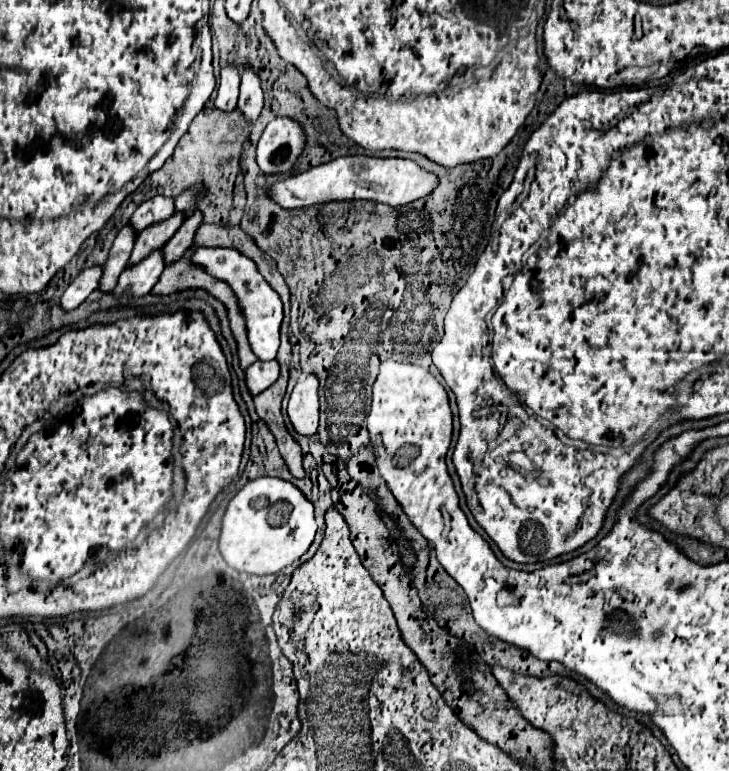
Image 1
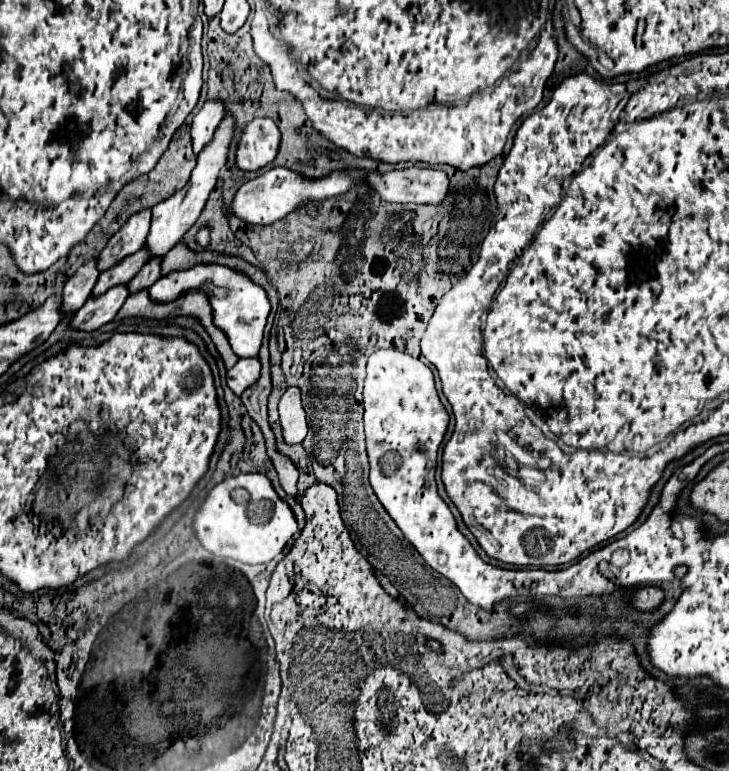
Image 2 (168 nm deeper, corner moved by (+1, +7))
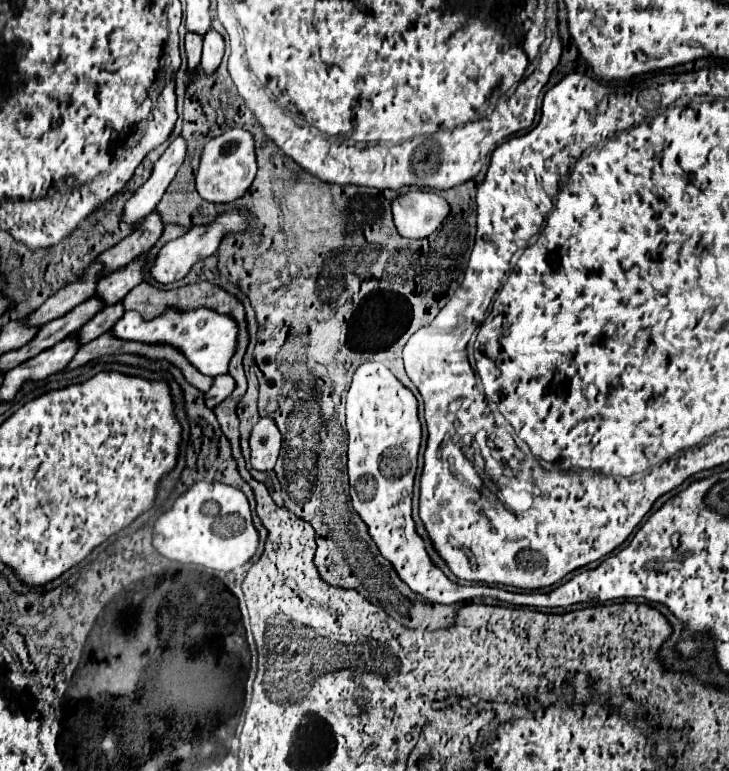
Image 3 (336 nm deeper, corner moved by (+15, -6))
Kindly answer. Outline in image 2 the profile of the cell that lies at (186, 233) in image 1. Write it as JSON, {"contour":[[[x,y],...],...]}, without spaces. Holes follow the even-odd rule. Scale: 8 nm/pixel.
{"contour":[[[160,257],[158,259],[152,259],[152,261],[148,261],[138,273],[136,273],[136,277],[130,281],[130,295],[132,293],[138,293],[138,291],[142,291],[142,289],[148,289],[154,281],[158,281],[160,279]]]}

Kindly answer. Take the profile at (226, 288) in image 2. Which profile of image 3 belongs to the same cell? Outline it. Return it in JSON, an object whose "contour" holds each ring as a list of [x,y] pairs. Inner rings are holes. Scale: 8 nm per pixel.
{"contour":[[[166,306],[166,310],[152,320],[144,320],[138,312],[124,312],[124,316],[116,322],[112,330],[116,332],[118,338],[124,338],[124,340],[140,340],[150,344],[156,344],[156,342],[174,344],[186,354],[186,358],[190,358],[190,362],[202,374],[208,374],[208,376],[226,374],[230,360],[238,348],[238,322],[228,314],[218,314],[216,310],[206,306],[184,310],[184,312],[176,306]]]}

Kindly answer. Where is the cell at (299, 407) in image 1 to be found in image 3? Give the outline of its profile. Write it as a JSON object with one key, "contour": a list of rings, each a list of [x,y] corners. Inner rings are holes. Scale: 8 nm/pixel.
{"contour":[[[272,416],[260,418],[250,434],[250,448],[252,448],[250,466],[256,470],[272,470],[278,460],[280,446],[282,446],[282,434],[276,426],[276,420]]]}

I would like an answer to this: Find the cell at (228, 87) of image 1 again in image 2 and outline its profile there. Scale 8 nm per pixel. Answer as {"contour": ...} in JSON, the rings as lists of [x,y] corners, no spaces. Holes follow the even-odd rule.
{"contour":[[[206,101],[204,107],[198,111],[198,115],[194,115],[190,123],[194,155],[198,155],[204,149],[204,145],[210,141],[210,137],[214,137],[214,131],[220,125],[222,117],[224,117],[222,101]]]}

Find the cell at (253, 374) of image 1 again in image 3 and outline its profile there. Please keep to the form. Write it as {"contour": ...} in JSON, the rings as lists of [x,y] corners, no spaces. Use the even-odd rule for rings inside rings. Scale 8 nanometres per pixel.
{"contour":[[[230,374],[216,376],[212,388],[204,394],[204,398],[206,398],[206,406],[208,406],[208,408],[216,408],[222,400],[228,398],[228,394],[232,394],[234,388],[236,388],[236,382],[234,382],[234,378],[232,378]]]}

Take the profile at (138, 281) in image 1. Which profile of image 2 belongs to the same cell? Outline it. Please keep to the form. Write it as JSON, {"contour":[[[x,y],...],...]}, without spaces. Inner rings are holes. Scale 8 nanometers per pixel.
{"contour":[[[126,285],[112,287],[100,297],[90,297],[90,301],[86,301],[86,305],[82,305],[82,309],[78,309],[68,319],[68,327],[78,329],[78,331],[100,329],[102,325],[106,325],[108,321],[114,319],[114,315],[118,313],[118,309],[126,301],[126,297],[128,297]]]}

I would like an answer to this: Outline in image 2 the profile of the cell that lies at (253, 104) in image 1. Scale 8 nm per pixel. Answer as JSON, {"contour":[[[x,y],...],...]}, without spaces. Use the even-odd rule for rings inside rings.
{"contour":[[[228,115],[218,125],[218,129],[214,133],[214,139],[198,155],[198,165],[194,167],[192,177],[186,183],[186,187],[152,209],[152,225],[150,225],[150,233],[148,233],[148,239],[146,239],[146,249],[150,249],[150,259],[164,257],[182,239],[182,235],[196,223],[196,219],[200,217],[200,211],[204,209],[204,203],[208,201],[208,195],[212,193],[212,189],[218,181],[218,173],[226,165],[226,155],[228,155],[228,147],[232,143],[232,135],[234,135],[234,119],[232,119],[232,115]]]}

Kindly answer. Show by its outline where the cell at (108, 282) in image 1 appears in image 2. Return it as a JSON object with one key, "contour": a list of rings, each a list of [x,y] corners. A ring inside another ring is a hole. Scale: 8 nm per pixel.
{"contour":[[[92,259],[86,265],[82,265],[64,285],[64,289],[62,289],[62,315],[70,315],[70,313],[78,311],[86,303],[96,279],[98,279],[96,259]]]}

